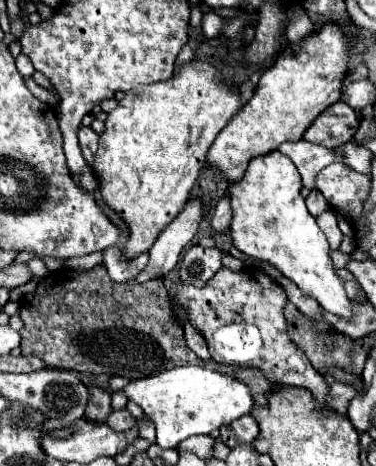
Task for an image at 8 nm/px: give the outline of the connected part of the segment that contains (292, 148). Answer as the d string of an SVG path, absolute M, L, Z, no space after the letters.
M299 139L295 143L281 143L279 151L295 163L303 186L309 190L315 188L315 179L322 169L333 162L343 161L343 157L335 155L331 149L317 147L315 143L309 143L305 139Z

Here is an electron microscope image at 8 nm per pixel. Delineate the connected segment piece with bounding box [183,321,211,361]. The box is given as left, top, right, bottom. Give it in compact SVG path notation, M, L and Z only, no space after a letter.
M185 321L183 330L185 341L187 341L187 347L189 347L189 349L193 349L193 351L197 353L197 357L201 357L201 359L205 359L205 361L207 361L207 359L211 359L211 355L203 335L200 335L199 331L197 331L188 321Z

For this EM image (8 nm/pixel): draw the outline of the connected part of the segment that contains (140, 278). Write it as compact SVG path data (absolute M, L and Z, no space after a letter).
M191 199L183 207L183 211L163 227L157 241L149 249L149 263L147 267L133 279L137 283L145 283L151 277L167 275L179 261L183 247L193 239L199 231L199 221L203 217L203 203L201 199Z

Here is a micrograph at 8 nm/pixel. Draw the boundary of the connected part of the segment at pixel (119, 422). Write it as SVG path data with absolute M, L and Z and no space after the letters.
M121 409L121 411L113 411L107 419L107 425L113 429L113 431L119 431L119 433L125 433L129 431L137 421L127 413L127 409Z

